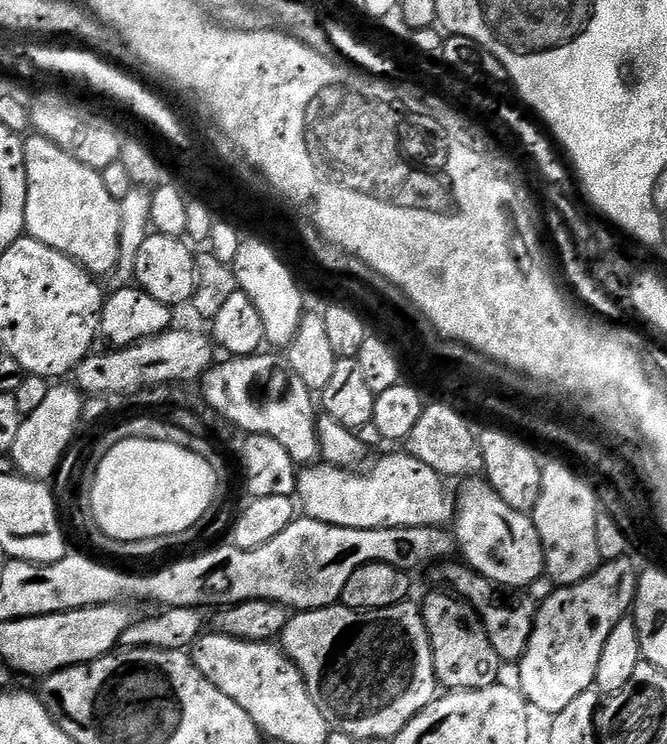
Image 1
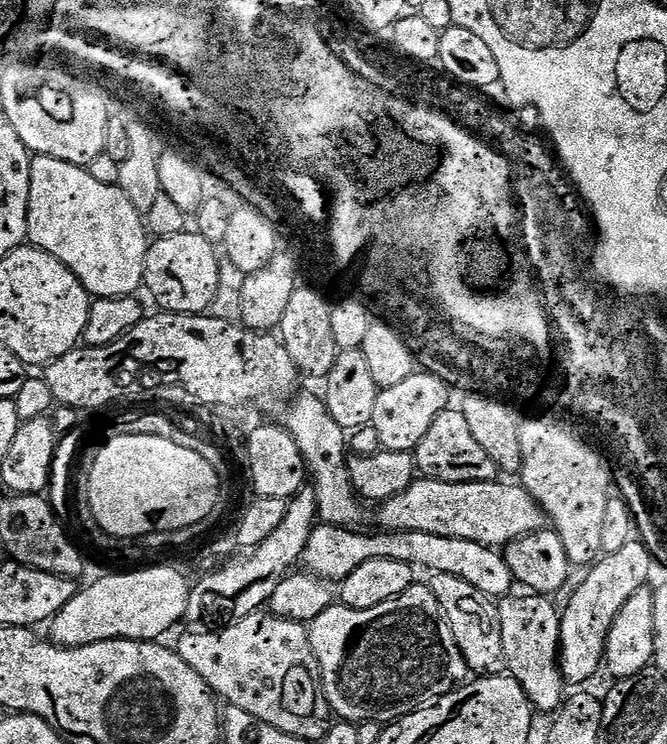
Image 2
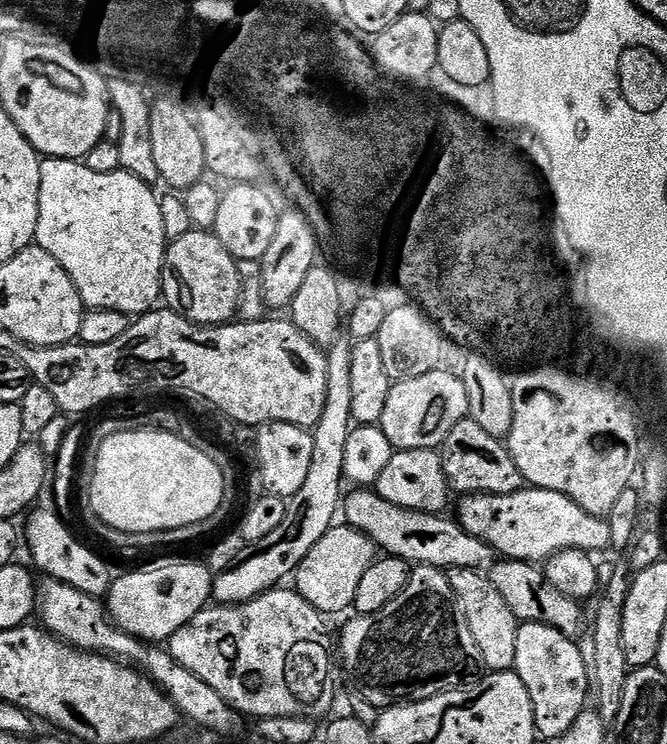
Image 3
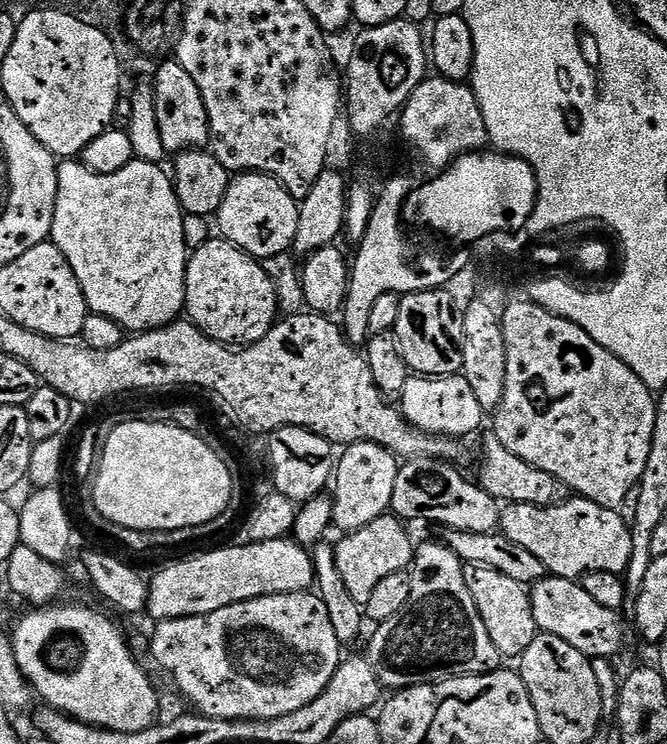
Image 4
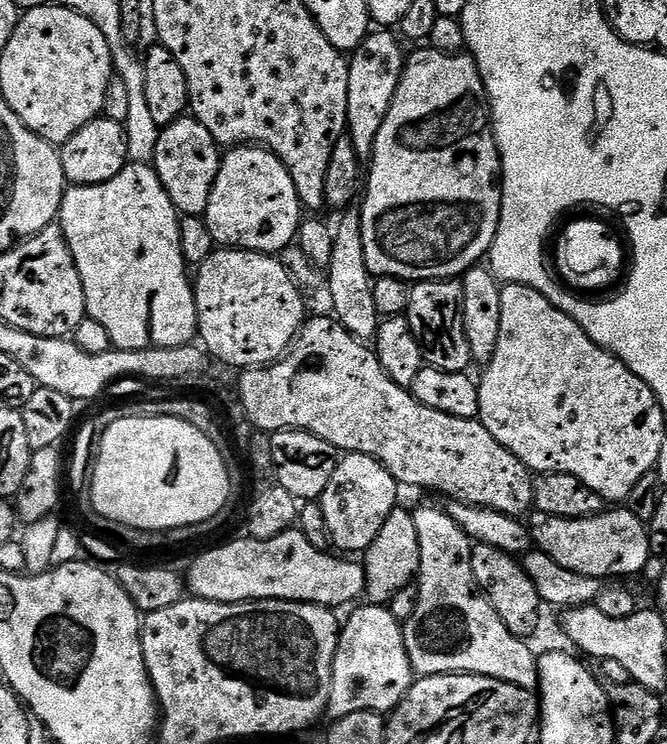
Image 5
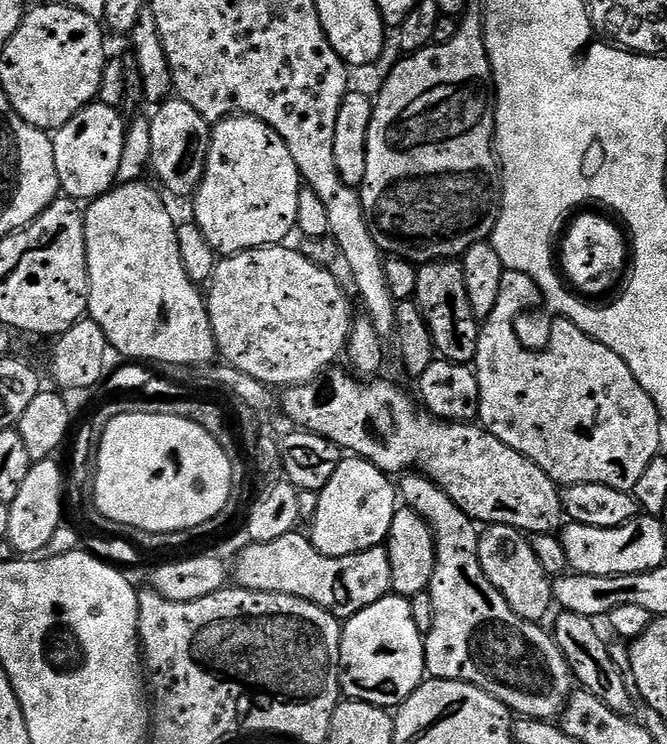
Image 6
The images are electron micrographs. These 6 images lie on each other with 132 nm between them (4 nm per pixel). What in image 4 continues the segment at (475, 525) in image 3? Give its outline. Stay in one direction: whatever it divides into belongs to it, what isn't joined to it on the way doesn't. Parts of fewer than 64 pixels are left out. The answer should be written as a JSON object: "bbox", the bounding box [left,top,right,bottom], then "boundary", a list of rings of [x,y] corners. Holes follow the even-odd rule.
{"bbox":[499,498,632,581],"boundary":[[[565,498],[549,508],[529,504],[510,504],[503,509],[499,531],[510,542],[530,550],[544,564],[545,573],[561,576],[567,580],[579,581],[587,572],[609,572],[620,576],[628,568],[632,557],[632,530],[629,521],[624,520],[615,508],[598,506],[583,498]]]}

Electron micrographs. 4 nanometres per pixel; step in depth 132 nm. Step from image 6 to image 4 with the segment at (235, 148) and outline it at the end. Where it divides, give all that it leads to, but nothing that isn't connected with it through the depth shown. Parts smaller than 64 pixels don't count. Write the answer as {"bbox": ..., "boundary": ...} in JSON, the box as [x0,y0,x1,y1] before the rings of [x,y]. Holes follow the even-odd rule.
{"bbox":[218,172,299,261],"boundary":[[[245,172],[237,175],[226,190],[226,198],[218,213],[219,235],[246,254],[264,261],[272,255],[288,252],[295,245],[299,213],[298,201],[273,176]]]}

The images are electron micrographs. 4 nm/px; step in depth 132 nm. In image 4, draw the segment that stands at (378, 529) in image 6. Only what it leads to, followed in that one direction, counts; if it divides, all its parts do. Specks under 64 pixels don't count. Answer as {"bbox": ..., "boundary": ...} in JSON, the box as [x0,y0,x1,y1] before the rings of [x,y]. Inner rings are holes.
{"bbox":[330,442,401,534],"boundary":[[[374,442],[350,444],[341,452],[344,453],[341,456],[339,453],[334,464],[334,483],[330,488],[330,499],[335,531],[347,534],[370,526],[374,518],[385,515],[391,509],[394,481],[398,479],[401,461],[389,448],[383,448]]]}

